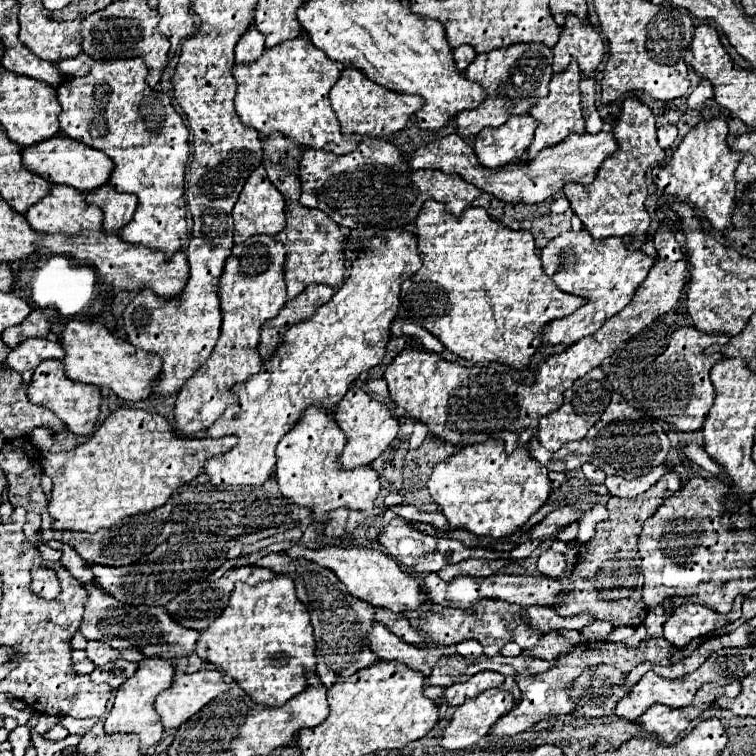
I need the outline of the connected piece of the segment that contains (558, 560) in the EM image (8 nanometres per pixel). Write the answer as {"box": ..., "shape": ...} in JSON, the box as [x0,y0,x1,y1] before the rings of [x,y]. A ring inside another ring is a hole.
{"box":[537,550,567,578],"shape":[[[545,550],[537,562],[537,570],[545,574],[547,578],[561,578],[567,570],[567,562],[563,554],[557,554],[553,550]]]}

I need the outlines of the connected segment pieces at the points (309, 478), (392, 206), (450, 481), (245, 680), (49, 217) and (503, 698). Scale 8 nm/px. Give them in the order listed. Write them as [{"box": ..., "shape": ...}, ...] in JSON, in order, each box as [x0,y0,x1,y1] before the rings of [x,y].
[{"box":[275,406,381,532],"shape":[[[309,406],[309,410],[301,416],[301,422],[297,422],[297,426],[293,426],[293,430],[285,434],[277,446],[275,478],[283,496],[299,506],[313,510],[313,524],[319,528],[327,526],[329,510],[347,506],[347,532],[353,532],[373,518],[373,506],[381,484],[379,474],[371,466],[357,466],[353,470],[341,468],[339,456],[345,448],[345,442],[347,438],[335,424],[333,410],[325,410],[323,406]]]},{"box":[301,138,481,234],"shape":[[[363,138],[357,148],[351,154],[335,156],[325,150],[309,148],[303,152],[301,158],[301,204],[307,208],[317,208],[325,212],[333,222],[337,222],[343,228],[349,230],[367,230],[367,234],[375,234],[379,230],[387,228],[407,228],[415,222],[421,206],[425,200],[433,198],[437,202],[443,202],[447,212],[453,216],[461,216],[461,212],[471,206],[471,202],[481,194],[479,188],[465,182],[457,174],[445,174],[441,170],[413,170],[407,162],[407,158],[401,154],[401,150],[383,140],[383,138]]]},{"box":[427,440,549,538],"shape":[[[501,440],[469,444],[433,468],[427,488],[441,506],[451,528],[465,528],[477,536],[507,538],[523,528],[549,498],[549,470],[529,450],[505,452]]]},{"box":[195,574,315,706],"shape":[[[275,574],[269,582],[259,582],[257,586],[249,586],[243,582],[235,584],[235,590],[227,602],[227,608],[215,618],[205,632],[201,632],[195,654],[231,674],[233,680],[253,698],[253,702],[263,706],[283,706],[295,694],[305,690],[307,670],[315,670],[315,638],[313,626],[309,622],[309,612],[305,604],[295,596],[293,580],[287,574]]]},{"box":[25,184,101,234],"shape":[[[51,184],[49,196],[33,204],[25,218],[33,230],[47,234],[79,234],[91,230],[91,224],[101,226],[99,208],[87,204],[83,192],[61,184]]]},{"box":[441,688,515,750],"shape":[[[501,688],[485,690],[473,700],[467,698],[461,706],[457,706],[453,720],[443,732],[441,746],[447,750],[473,746],[501,716],[509,714],[513,708],[515,698],[511,696],[511,692],[505,692]]]}]

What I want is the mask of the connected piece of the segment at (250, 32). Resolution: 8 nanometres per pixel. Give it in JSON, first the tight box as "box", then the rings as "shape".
{"box":[235,24,265,64],"shape":[[[251,24],[235,46],[235,62],[237,64],[253,62],[263,54],[263,50],[265,50],[265,36],[257,32],[255,26]]]}

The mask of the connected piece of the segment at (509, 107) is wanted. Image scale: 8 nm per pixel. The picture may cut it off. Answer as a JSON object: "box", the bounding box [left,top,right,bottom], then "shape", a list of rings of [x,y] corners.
{"box":[453,42,553,136],"shape":[[[521,42],[497,48],[487,54],[477,54],[477,58],[467,66],[465,76],[471,82],[479,82],[487,90],[487,98],[475,110],[465,110],[455,116],[453,126],[459,136],[475,136],[487,126],[503,126],[503,122],[515,114],[529,114],[531,106],[545,98],[549,80],[553,76],[553,54],[541,42]]]}

